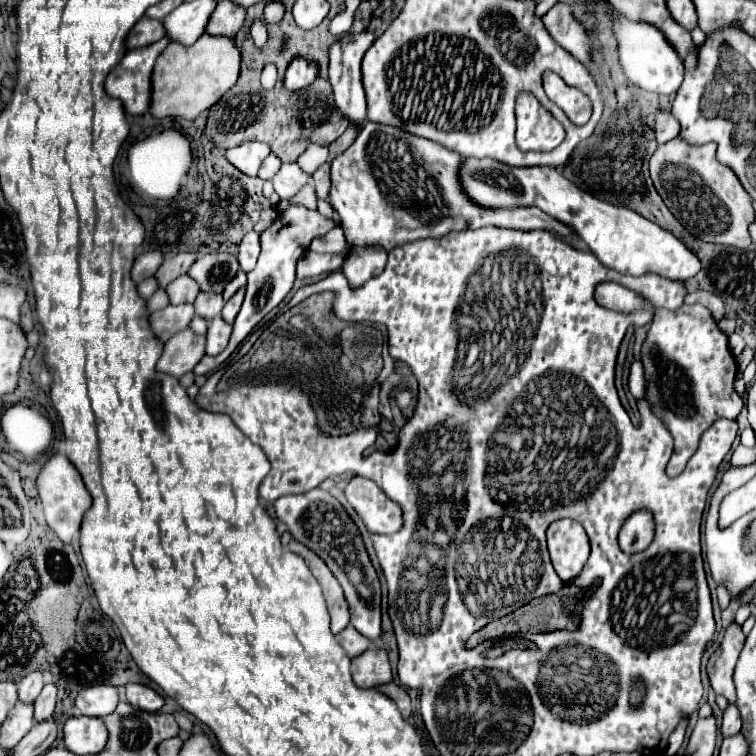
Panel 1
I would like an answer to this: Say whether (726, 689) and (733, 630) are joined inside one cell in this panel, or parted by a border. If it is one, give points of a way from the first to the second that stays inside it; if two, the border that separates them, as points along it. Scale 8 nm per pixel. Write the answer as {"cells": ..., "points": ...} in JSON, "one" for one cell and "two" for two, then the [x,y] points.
{"cells":"one","points":[[729,660]]}

